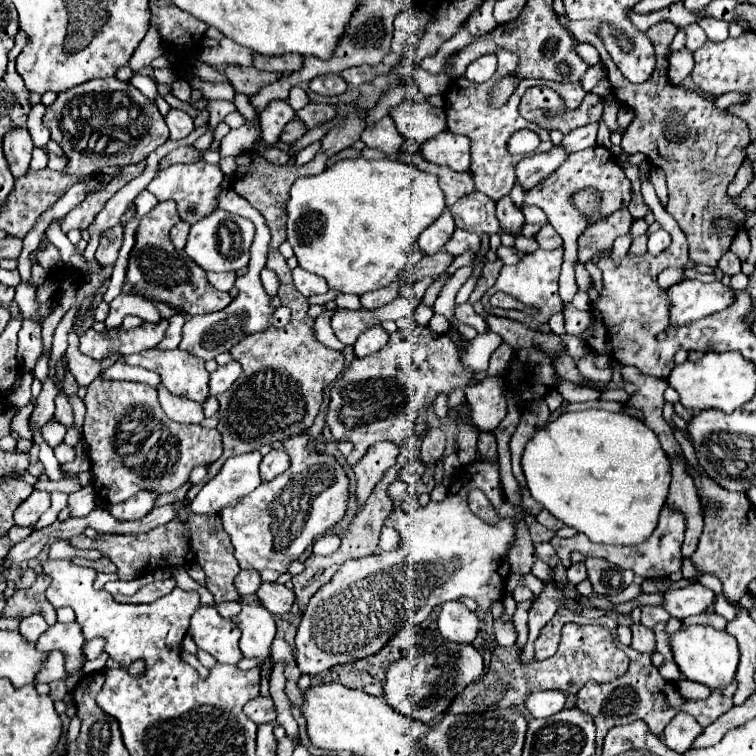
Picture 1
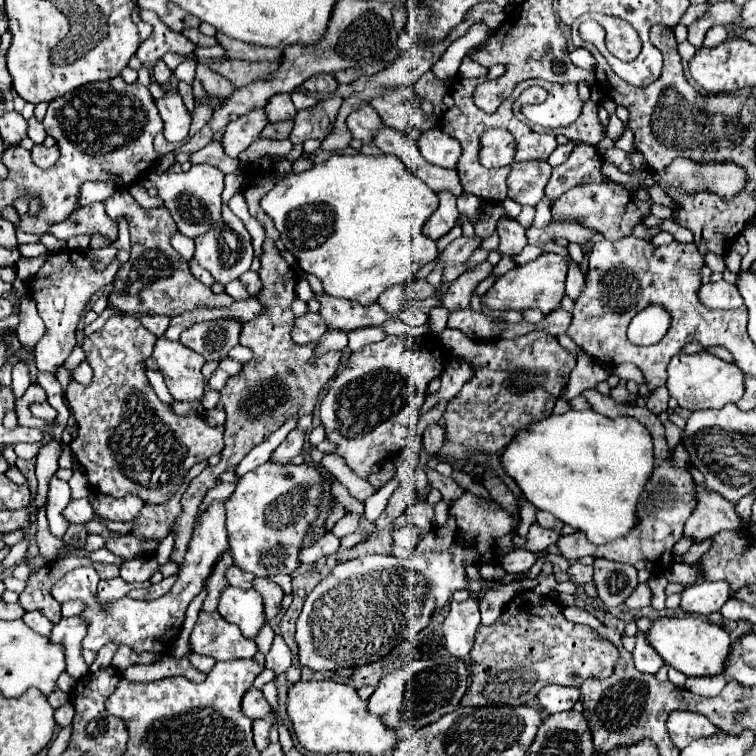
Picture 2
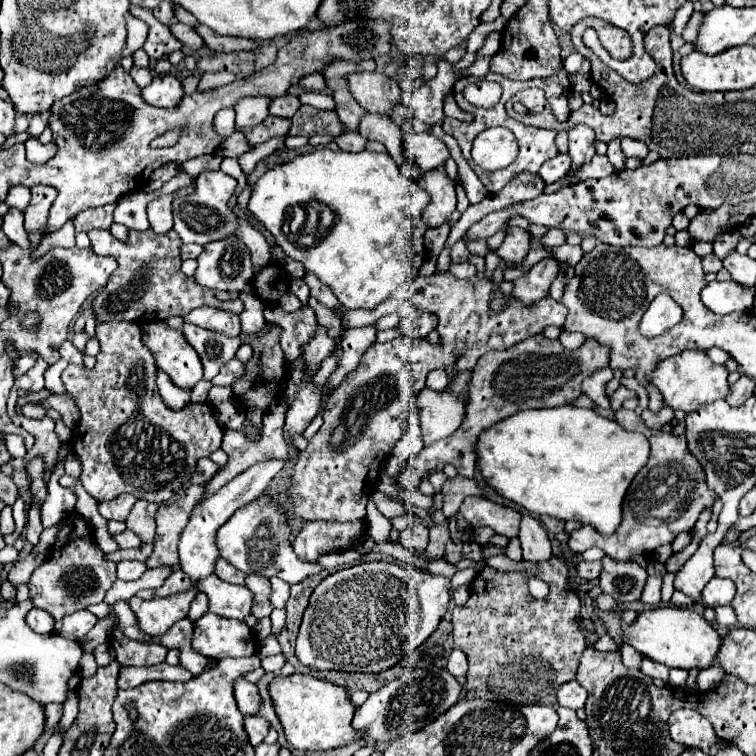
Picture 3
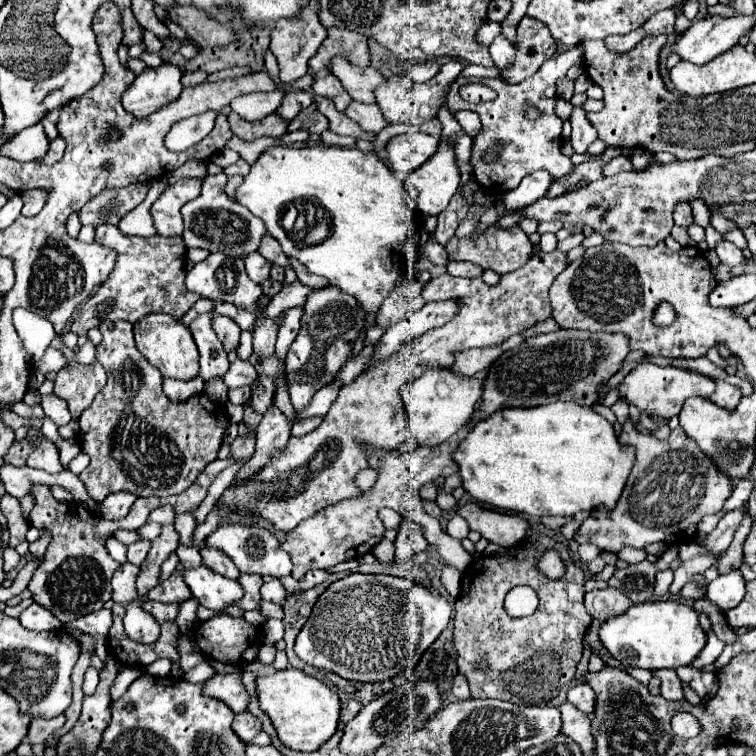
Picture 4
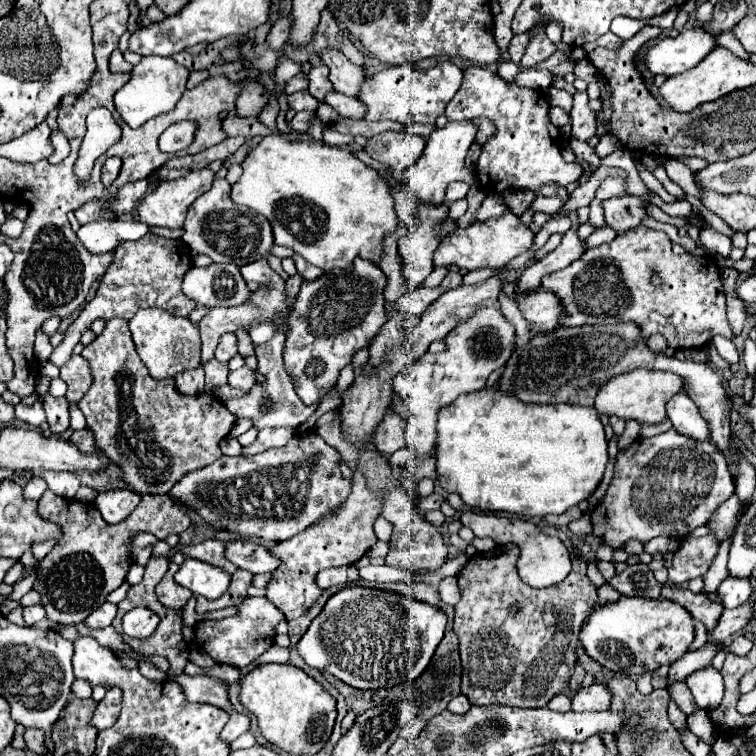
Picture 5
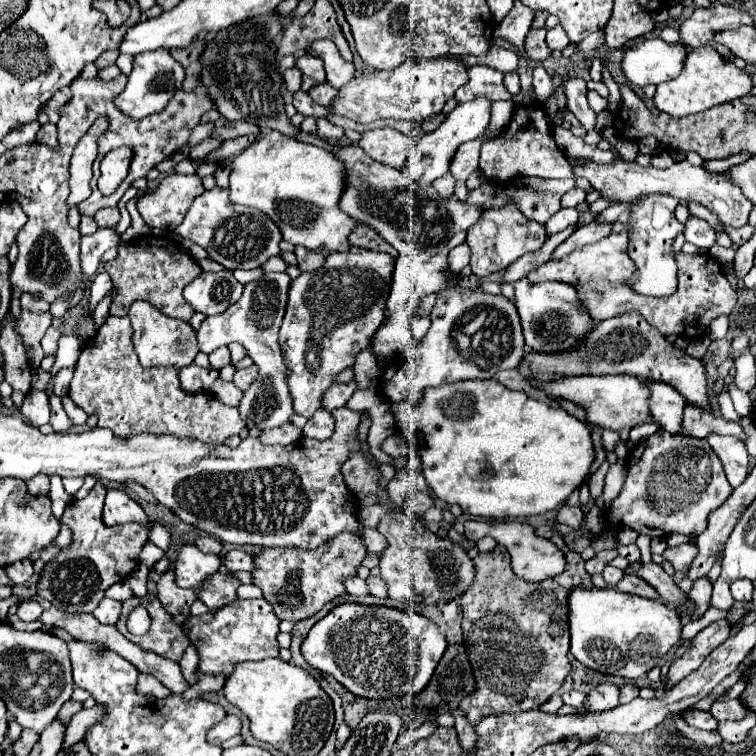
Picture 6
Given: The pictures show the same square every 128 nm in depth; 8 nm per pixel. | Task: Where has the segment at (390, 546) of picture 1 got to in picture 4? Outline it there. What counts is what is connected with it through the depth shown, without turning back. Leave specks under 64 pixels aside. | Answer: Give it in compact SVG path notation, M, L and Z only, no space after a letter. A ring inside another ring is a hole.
M404 518L400 522L394 546L396 546L396 562L406 564L406 562L410 562L412 556L416 556L420 552L426 552L428 542L426 542L426 538L422 534L422 528Z

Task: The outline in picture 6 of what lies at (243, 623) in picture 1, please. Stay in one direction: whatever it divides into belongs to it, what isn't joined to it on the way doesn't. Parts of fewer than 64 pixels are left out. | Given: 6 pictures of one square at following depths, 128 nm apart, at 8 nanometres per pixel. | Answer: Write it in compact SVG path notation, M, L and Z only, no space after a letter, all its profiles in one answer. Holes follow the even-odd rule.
M186 542L186 544L182 544L182 548L174 560L176 584L180 588L196 588L202 584L202 580L208 574L218 572L220 564L222 562L220 562L218 554L204 554L194 544Z

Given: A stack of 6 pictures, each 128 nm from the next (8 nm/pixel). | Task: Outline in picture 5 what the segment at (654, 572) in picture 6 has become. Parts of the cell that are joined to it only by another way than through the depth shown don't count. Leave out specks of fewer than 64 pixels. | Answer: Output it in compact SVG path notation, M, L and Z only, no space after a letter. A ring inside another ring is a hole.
M668 582L662 586L662 598L670 600L670 602L676 602L680 604L682 608L686 608L690 612L690 616L694 620L700 620L708 630L716 626L718 622L718 616L722 614L722 604L714 604L710 602L710 598L706 594L692 594L690 590L684 590L684 588L676 588L676 586L670 586Z

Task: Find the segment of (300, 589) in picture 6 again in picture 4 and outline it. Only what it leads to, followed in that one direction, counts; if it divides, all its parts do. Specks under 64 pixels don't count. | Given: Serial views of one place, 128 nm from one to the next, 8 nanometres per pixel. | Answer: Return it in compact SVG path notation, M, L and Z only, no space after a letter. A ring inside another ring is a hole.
M464 426L456 436L452 436L452 440L444 442L438 450L414 450L408 454L400 454L398 450L382 450L382 448L372 448L368 444L360 444L362 450L366 452L368 466L378 472L376 484L368 492L362 492L360 496L356 496L352 500L342 500L340 504L334 504L332 508L324 508L324 512L318 512L316 516L300 522L286 536L286 540L280 544L280 548L284 548L284 552L288 552L292 558L292 564L294 564L292 576L296 580L302 580L308 570L330 568L338 562L368 554L384 536L384 526L378 518L378 510L384 506L400 512L404 518L422 526L424 536L430 542L430 546L434 546L436 552L448 564L452 564L458 570L466 570L466 566L472 562L472 556L462 548L462 544L458 540L454 540L442 532L440 522L436 518L428 516L422 502L418 500L418 490L422 484L434 482L440 476L446 478L446 476L458 472L458 466L452 462L452 452L454 452L456 444L466 436L466 432L468 432L468 426Z

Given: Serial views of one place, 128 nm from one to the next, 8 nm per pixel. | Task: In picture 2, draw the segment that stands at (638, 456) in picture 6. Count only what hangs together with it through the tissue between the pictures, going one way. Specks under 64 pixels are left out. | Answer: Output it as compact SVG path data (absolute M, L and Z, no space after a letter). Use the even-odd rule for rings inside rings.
M586 390L582 396L588 398L588 402L592 404L592 410L596 410L598 414L604 414L610 418L630 416L630 418L636 418L640 424L644 424L654 440L656 468L652 472L652 480L648 480L648 484L646 484L644 496L640 496L640 504L636 504L636 522L638 524L628 536L602 544L602 546L596 546L596 544L588 542L584 532L578 530L570 536L562 536L558 540L558 550L566 560L572 560L572 562L582 556L594 556L594 558L608 558L608 560L616 560L622 564L632 564L636 568L642 568L646 562L660 560L660 556L664 554L666 548L668 548L668 552L672 550L672 546L682 538L682 528L698 504L696 484L688 470L690 456L682 444L678 444L676 448L668 448L668 442L664 436L664 426L658 420L658 416L652 414L648 408L638 408L638 406L632 408L632 406L614 402L610 396L602 396L598 390Z

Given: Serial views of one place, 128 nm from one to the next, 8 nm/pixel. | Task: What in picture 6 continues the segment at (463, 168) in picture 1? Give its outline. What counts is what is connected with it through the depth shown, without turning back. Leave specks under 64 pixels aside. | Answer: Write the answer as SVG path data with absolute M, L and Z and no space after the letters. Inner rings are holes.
M376 128L362 134L358 146L376 162L392 168L402 168L408 152L414 148L414 138L404 136L394 128Z

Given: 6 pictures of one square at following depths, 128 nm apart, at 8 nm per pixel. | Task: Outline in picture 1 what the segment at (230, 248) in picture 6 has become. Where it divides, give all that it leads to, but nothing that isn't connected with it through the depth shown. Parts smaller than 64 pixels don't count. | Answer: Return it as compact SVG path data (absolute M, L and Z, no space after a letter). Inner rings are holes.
M194 162L194 164L176 164L166 170L162 170L148 186L158 200L174 200L178 206L178 214L184 222L194 224L196 220L212 214L216 210L216 196L220 196L220 184L224 180L224 174L220 166L212 166L206 162Z

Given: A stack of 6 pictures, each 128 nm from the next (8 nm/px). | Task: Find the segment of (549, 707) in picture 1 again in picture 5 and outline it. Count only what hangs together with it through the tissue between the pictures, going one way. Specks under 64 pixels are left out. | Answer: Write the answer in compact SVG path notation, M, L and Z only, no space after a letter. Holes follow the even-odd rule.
M592 684L588 688L580 688L576 698L572 700L574 712L601 712L610 708L612 692L608 692L606 684Z

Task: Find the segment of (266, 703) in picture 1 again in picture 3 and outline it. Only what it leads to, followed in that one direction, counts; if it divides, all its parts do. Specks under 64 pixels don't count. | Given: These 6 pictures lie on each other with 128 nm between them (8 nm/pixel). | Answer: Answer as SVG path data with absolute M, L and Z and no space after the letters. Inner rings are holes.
M244 678L234 680L234 698L236 698L238 710L242 714L258 714L262 700L260 700L256 684L252 684Z

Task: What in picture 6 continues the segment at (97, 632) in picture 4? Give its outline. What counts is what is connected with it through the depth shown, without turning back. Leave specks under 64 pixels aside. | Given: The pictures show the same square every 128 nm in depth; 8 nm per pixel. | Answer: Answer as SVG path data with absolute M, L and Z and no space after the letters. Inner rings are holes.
M104 598L98 608L94 610L94 616L102 622L102 624L116 624L118 622L118 616L120 616L120 608L122 608L122 602L118 600L112 600L112 598Z

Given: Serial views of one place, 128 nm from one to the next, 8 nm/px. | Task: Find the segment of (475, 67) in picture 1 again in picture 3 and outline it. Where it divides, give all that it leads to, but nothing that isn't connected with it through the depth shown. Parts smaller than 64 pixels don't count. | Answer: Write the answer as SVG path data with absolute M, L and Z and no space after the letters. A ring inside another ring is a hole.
M478 58L468 70L464 70L464 76L476 76L476 78L482 78L488 74L488 68L490 68L490 58Z

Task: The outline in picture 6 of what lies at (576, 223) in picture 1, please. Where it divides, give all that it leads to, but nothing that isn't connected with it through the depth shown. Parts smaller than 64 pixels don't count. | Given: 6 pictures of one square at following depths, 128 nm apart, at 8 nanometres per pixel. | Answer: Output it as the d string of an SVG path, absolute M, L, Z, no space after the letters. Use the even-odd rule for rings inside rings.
M568 78L568 80L564 80L562 86L564 86L568 110L582 122L582 126L586 130L594 130L596 112L588 106L588 100L586 100L586 82L582 78Z

